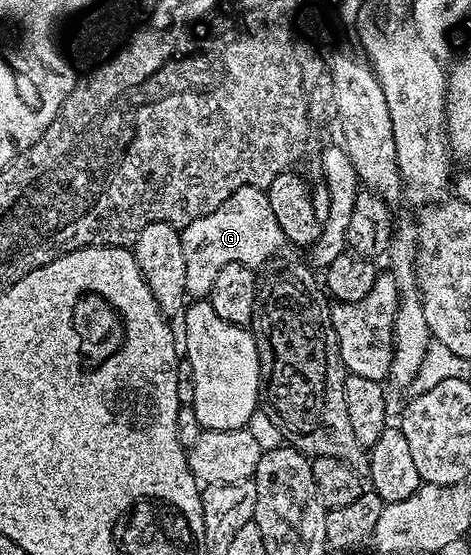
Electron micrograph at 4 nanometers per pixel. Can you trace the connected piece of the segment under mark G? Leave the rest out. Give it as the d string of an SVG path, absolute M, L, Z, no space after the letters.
M248 185L233 191L217 211L182 226L181 232L181 251L185 251L185 287L191 299L203 299L210 294L213 279L217 279L221 267L229 267L229 263L262 267L278 254L275 252L282 245L288 244L287 236L281 227L277 227L266 192Z

